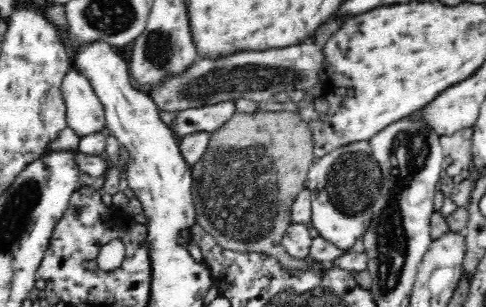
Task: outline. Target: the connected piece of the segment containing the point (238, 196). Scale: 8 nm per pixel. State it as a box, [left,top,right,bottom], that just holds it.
[192,112,332,271]

